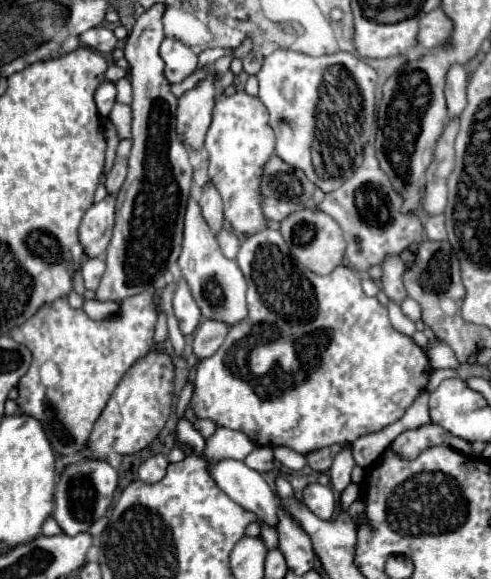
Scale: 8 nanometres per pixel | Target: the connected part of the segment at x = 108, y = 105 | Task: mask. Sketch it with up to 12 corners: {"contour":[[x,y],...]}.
{"contour":[[98,87],[96,109],[108,117],[116,103],[116,89]]}

